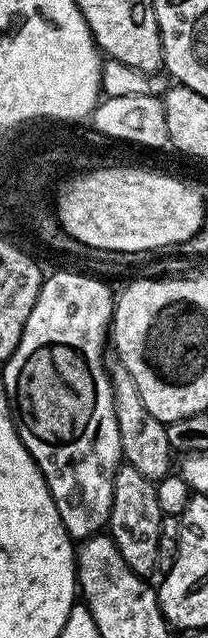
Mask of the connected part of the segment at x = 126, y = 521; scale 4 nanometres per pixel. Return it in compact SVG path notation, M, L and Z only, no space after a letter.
M121 464L114 475L114 495L112 496L112 510L110 519L106 526L107 532L116 545L116 550L120 552L121 559L140 577L151 578L151 573L157 572L156 560L158 559L158 535L162 527L162 519L165 514L160 512L160 504L156 498L156 486L146 475L141 475L139 471L134 471L134 467L128 464Z

